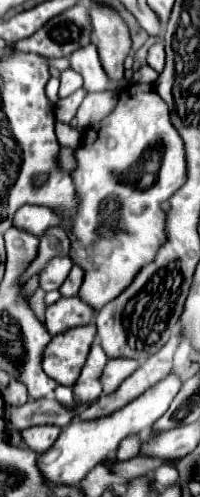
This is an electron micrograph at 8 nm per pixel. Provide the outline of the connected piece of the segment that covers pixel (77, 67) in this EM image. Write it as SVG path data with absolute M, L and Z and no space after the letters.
M90 43L88 47L82 47L82 49L78 49L76 53L72 53L70 63L72 63L72 69L82 75L86 93L88 93L88 91L90 91L90 93L96 93L96 91L116 91L116 89L122 85L122 81L116 83L116 81L112 81L112 79L104 73L94 43Z

